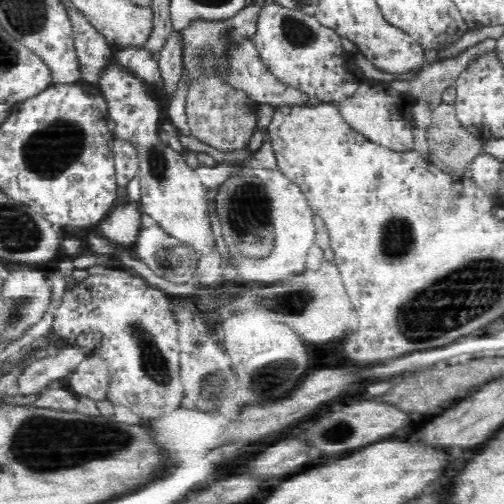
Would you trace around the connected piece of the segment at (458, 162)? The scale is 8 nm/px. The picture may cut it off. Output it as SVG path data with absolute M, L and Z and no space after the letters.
M442 103L432 110L432 124L425 138L430 150L452 170L466 169L483 153L483 141L460 124L454 105Z

